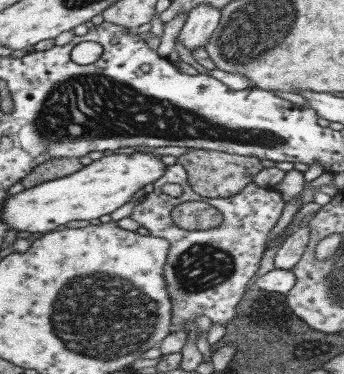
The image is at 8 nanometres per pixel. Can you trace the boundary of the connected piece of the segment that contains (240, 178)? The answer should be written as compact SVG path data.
M197 148L179 156L177 163L185 169L191 190L203 198L229 198L237 195L264 169L260 159L255 156L239 156Z

